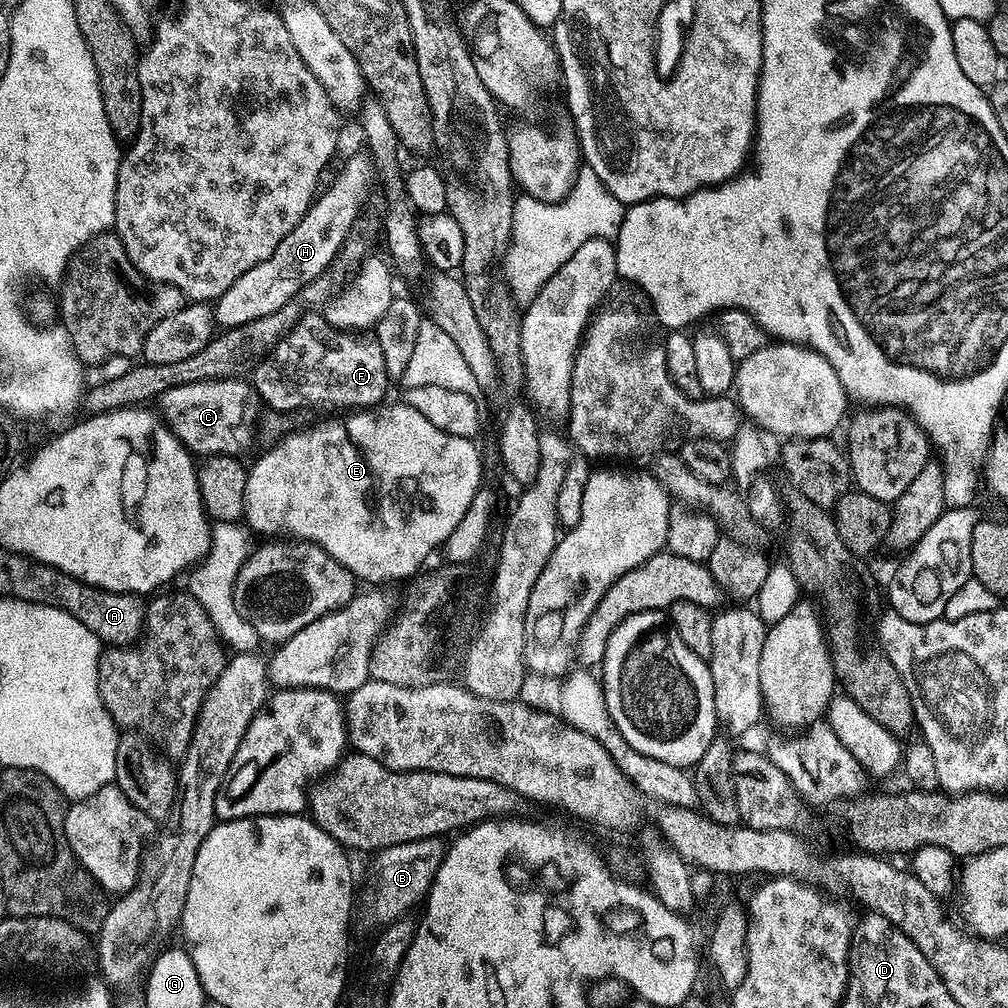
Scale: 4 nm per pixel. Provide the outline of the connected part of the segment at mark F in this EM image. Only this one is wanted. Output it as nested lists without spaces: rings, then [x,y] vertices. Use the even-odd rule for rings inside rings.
[[[322,314],[301,315],[295,326],[255,365],[250,380],[261,401],[278,412],[320,408],[323,404],[368,410],[381,403],[379,400],[390,387],[386,358],[375,335],[335,328]]]

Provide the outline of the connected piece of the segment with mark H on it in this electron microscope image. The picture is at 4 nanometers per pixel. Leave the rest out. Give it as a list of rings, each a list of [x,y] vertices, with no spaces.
[[[364,150],[354,153],[345,162],[344,169],[333,178],[332,185],[325,192],[323,189],[313,200],[302,222],[298,222],[298,226],[294,226],[294,230],[290,230],[290,234],[286,234],[286,238],[278,242],[278,250],[274,250],[274,254],[270,254],[266,262],[258,262],[258,266],[246,270],[246,274],[242,274],[242,278],[238,278],[234,286],[230,286],[230,290],[226,290],[226,294],[222,294],[219,300],[215,301],[215,323],[225,330],[242,326],[243,323],[252,322],[264,315],[273,314],[280,307],[295,301],[307,284],[319,281],[324,276],[323,272],[326,270],[328,272],[333,267],[333,260],[346,242],[352,228],[357,227],[359,220],[356,219],[360,216],[360,207],[363,206],[364,199],[368,196],[368,187],[372,184],[372,172],[374,173],[374,165],[371,155]]]

